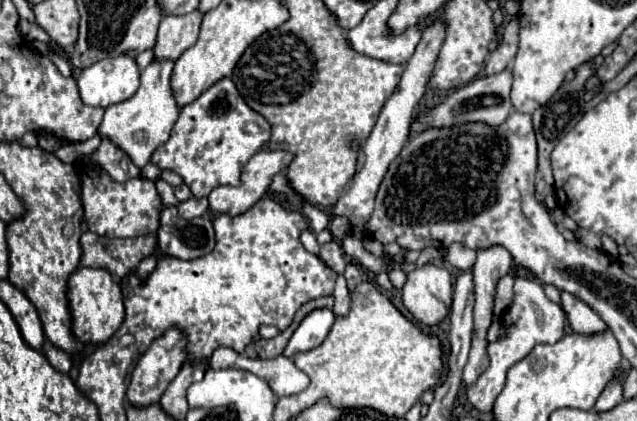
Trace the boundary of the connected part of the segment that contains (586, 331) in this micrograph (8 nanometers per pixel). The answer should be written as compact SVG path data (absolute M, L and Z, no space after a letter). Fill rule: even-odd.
M562 293L562 309L568 315L568 325L572 331L580 331L582 335L592 335L592 331L604 331L608 327L596 311L592 311L584 301L576 299L574 295Z

